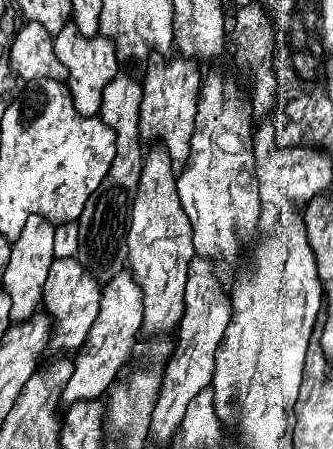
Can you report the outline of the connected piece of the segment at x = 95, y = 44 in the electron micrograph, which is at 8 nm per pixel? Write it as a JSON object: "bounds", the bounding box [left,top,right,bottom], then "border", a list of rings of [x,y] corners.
{"bounds":[54,20,118,118],"border":[[[68,20],[68,24],[62,28],[58,38],[54,40],[54,54],[60,60],[60,64],[64,64],[70,70],[68,88],[70,88],[76,112],[84,118],[96,116],[100,110],[100,104],[102,104],[102,90],[118,72],[114,42],[104,38],[102,34],[96,34],[92,40],[86,40],[78,32],[74,20]]]}

